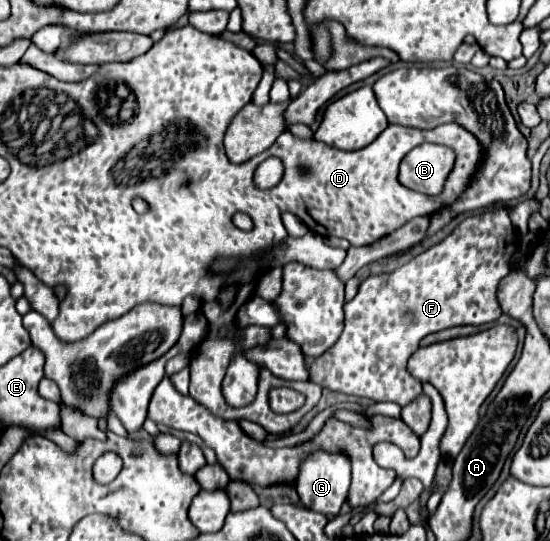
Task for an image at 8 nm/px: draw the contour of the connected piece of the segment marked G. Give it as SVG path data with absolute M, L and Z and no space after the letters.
M315 449L313 453L309 453L309 457L301 461L299 477L295 481L299 499L303 501L303 505L311 511L331 515L331 517L339 515L343 501L347 499L349 485L351 485L351 465L349 465L349 457L345 457L341 449L337 449L337 453L333 455L325 453L323 449Z

